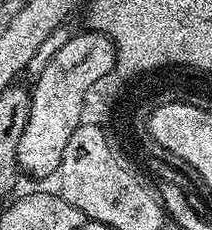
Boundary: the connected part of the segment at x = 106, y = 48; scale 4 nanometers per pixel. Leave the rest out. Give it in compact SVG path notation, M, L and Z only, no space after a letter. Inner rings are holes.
M85 29L85 34L73 33L68 44L63 45L46 66L42 76L31 87L31 106L29 120L25 124L17 148L17 164L25 174L36 178L48 178L60 169L62 152L66 152L66 140L82 125L84 104L90 96L85 94L84 86L89 86L92 78L105 75L108 66L117 69L116 49L105 34Z

